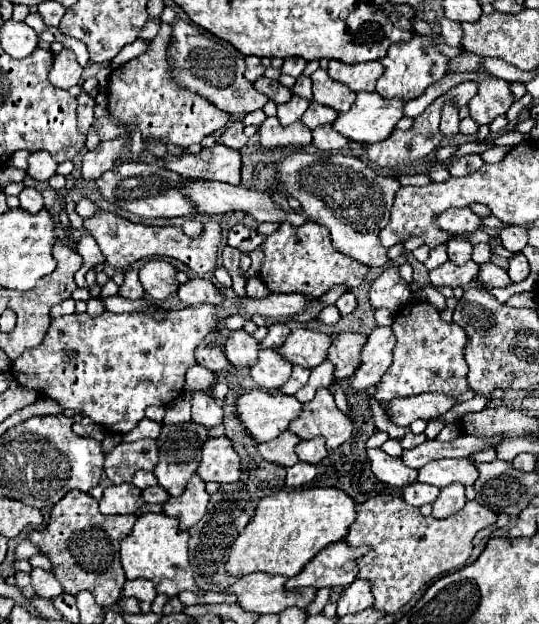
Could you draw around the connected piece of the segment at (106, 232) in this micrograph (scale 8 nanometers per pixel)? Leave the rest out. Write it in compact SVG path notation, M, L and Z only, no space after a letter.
M95 213L93 217L85 219L85 229L95 237L97 245L101 247L103 255L107 257L107 263L113 265L115 269L127 269L131 263L135 263L143 257L163 255L163 257L179 259L197 275L205 275L207 271L211 271L215 267L217 249L221 243L221 223L217 223L217 221L207 221L205 229L195 239L189 239L181 231L181 227L145 227L145 225L121 219L113 213Z

